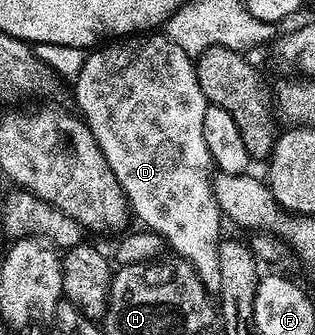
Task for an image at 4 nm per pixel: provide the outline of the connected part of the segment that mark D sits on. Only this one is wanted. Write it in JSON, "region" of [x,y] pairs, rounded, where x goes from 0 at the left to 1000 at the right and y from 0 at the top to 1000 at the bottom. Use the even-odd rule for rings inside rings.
{"region":[[[467,99],[422,104],[387,119],[333,131],[343,134],[324,146],[308,143],[289,149],[267,173],[260,212],[238,230],[235,290],[241,313],[254,325],[251,340],[257,352],[286,379],[289,400],[298,403],[302,421],[314,433],[314,445],[327,463],[337,466],[337,481],[349,493],[349,504],[362,513],[362,528],[375,534],[378,555],[387,558],[390,576],[403,588],[406,615],[416,639],[432,645],[460,669],[454,672],[467,687],[505,699],[517,722],[556,752],[549,755],[562,770],[584,776],[629,815],[641,851],[667,881],[695,878],[705,851],[702,815],[702,767],[698,734],[705,728],[705,704],[698,707],[698,684],[705,666],[711,669],[711,645],[692,618],[689,588],[679,582],[673,558],[673,463],[660,451],[660,436],[651,424],[644,400],[648,343],[663,319],[651,284],[641,281],[641,266],[629,251],[629,230],[622,218],[619,185],[578,140],[552,128],[530,101],[521,99]]]}

